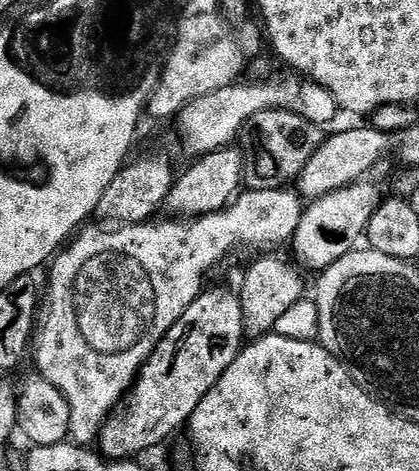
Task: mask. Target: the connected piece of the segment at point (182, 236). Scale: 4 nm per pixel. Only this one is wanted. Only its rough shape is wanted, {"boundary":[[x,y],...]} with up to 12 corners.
{"boundary":[[293,189],[83,229],[49,263],[37,373],[97,443],[226,254],[278,248]]}

